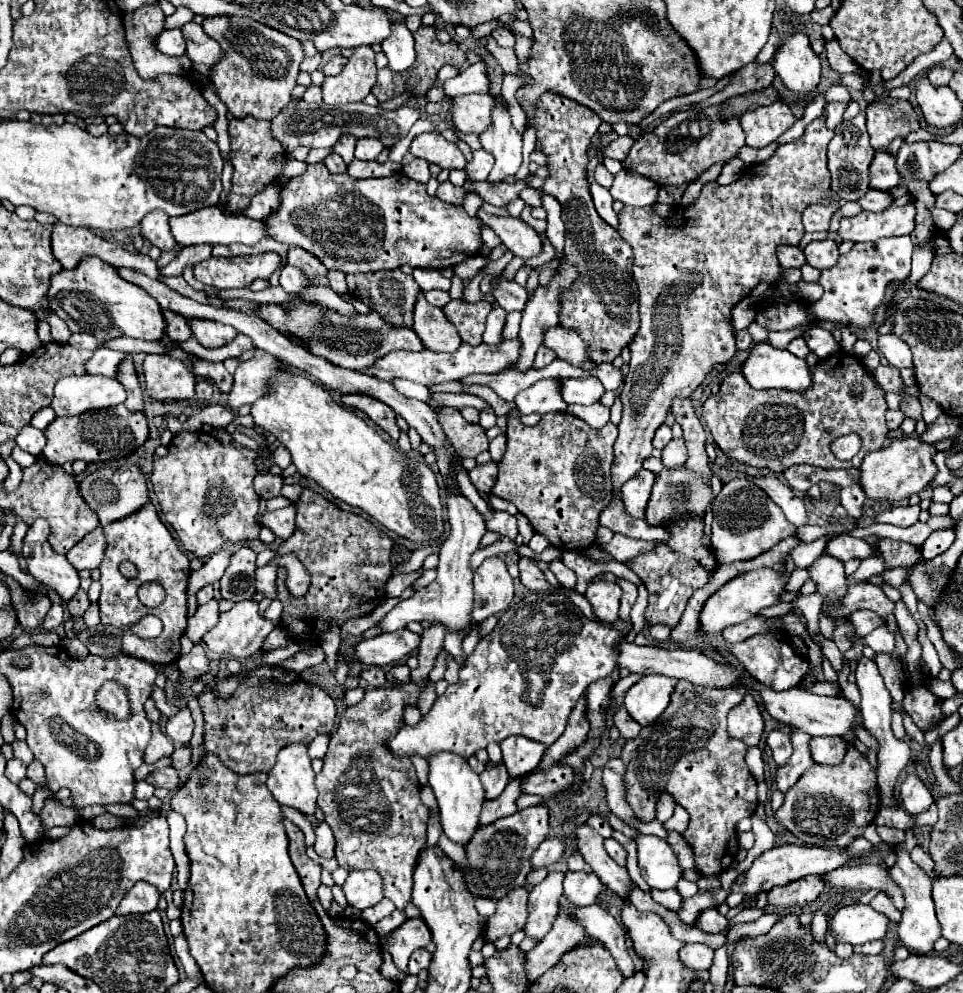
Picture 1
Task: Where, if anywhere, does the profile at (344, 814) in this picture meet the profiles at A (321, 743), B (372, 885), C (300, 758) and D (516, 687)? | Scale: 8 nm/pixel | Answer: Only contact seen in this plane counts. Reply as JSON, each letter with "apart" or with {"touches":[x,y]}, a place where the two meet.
{"A":{"touches":[327,746]},"B":{"touches":[376,871]},"C":{"touches":[317,790]},"D":{"touches":[390,750]}}

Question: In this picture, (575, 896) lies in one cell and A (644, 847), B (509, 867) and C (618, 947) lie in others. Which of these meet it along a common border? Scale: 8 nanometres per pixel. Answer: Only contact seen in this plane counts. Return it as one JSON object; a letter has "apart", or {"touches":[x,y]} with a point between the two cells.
{"A":"apart","B":"apart","C":{"touches":[574,904]}}

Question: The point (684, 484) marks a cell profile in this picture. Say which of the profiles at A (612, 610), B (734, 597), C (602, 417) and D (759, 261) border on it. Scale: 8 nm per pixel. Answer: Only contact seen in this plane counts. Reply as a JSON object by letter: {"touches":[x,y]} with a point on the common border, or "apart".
{"A":"apart","B":"apart","C":"apart","D":{"touches":[651,524]}}

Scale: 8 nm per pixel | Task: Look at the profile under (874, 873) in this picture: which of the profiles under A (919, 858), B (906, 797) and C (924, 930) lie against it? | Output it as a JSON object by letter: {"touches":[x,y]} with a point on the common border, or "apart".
{"A":"apart","B":"apart","C":{"touches":[898,886]}}

